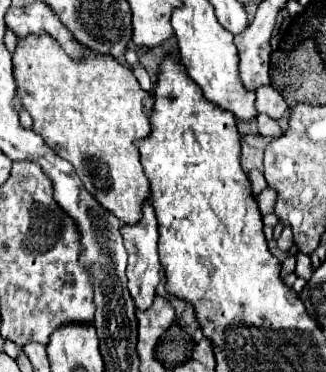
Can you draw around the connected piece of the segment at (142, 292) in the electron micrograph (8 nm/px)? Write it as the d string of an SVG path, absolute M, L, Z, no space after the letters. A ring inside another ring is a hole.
M150 201L144 203L142 213L144 215L138 221L138 225L124 225L122 227L122 237L124 237L126 251L128 251L128 267L126 267L128 291L130 291L130 297L134 299L136 309L146 311L146 309L150 309L150 303L154 301L156 285L160 281L160 261L158 261L158 223L156 223L156 215L154 215Z

